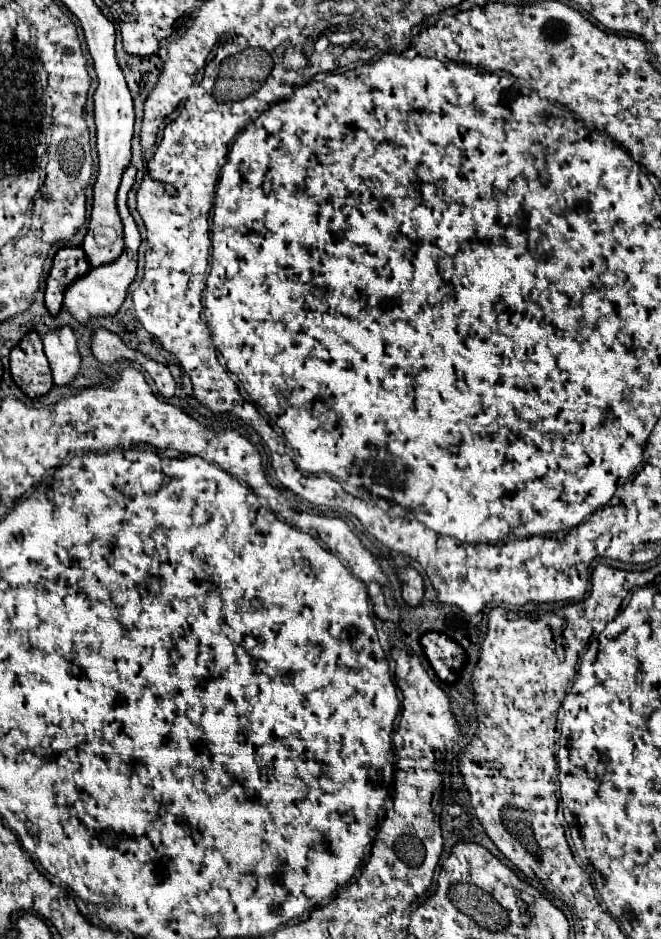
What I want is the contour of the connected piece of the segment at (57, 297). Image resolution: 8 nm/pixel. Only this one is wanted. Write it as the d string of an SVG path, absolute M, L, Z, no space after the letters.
M62 248L46 278L46 308L52 316L58 316L62 308L64 290L78 278L90 272L90 264L84 258L82 248Z

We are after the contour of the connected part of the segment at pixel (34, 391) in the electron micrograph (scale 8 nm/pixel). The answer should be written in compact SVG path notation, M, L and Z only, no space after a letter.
M28 332L10 354L12 380L28 398L44 396L52 388L52 374L42 352L42 340L36 332Z

